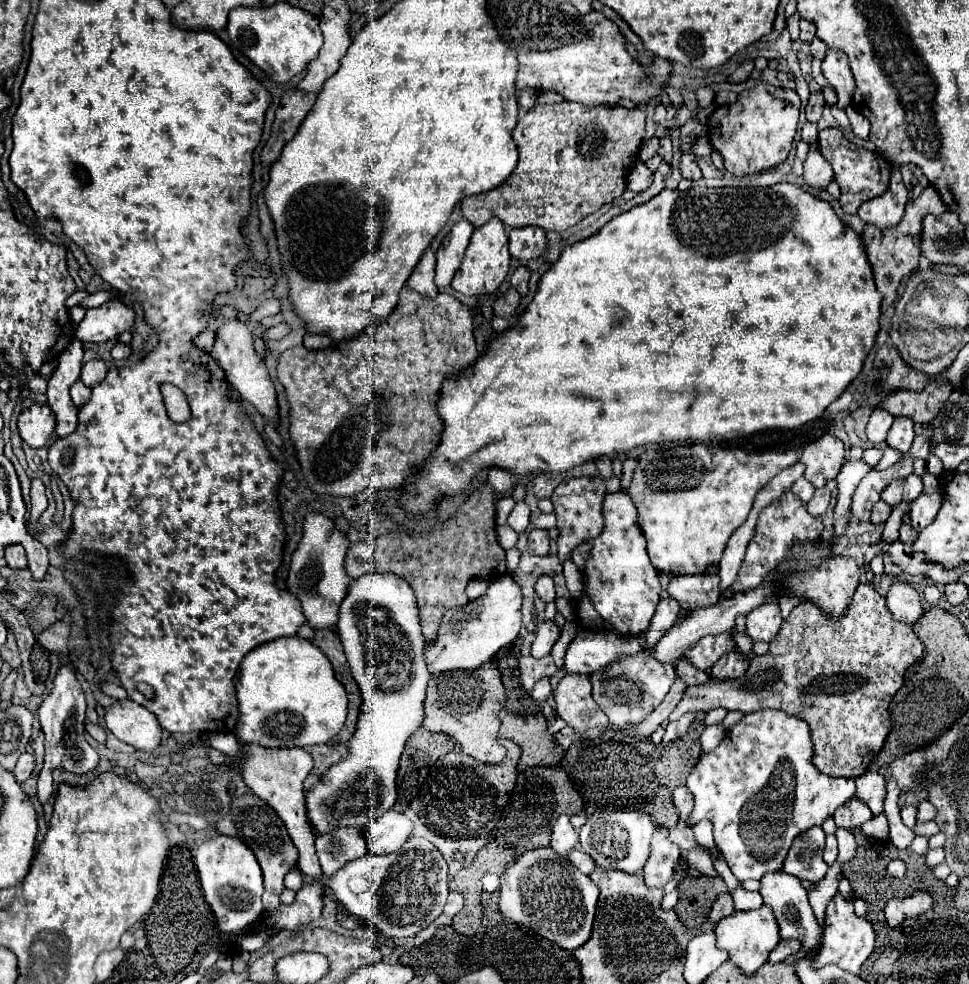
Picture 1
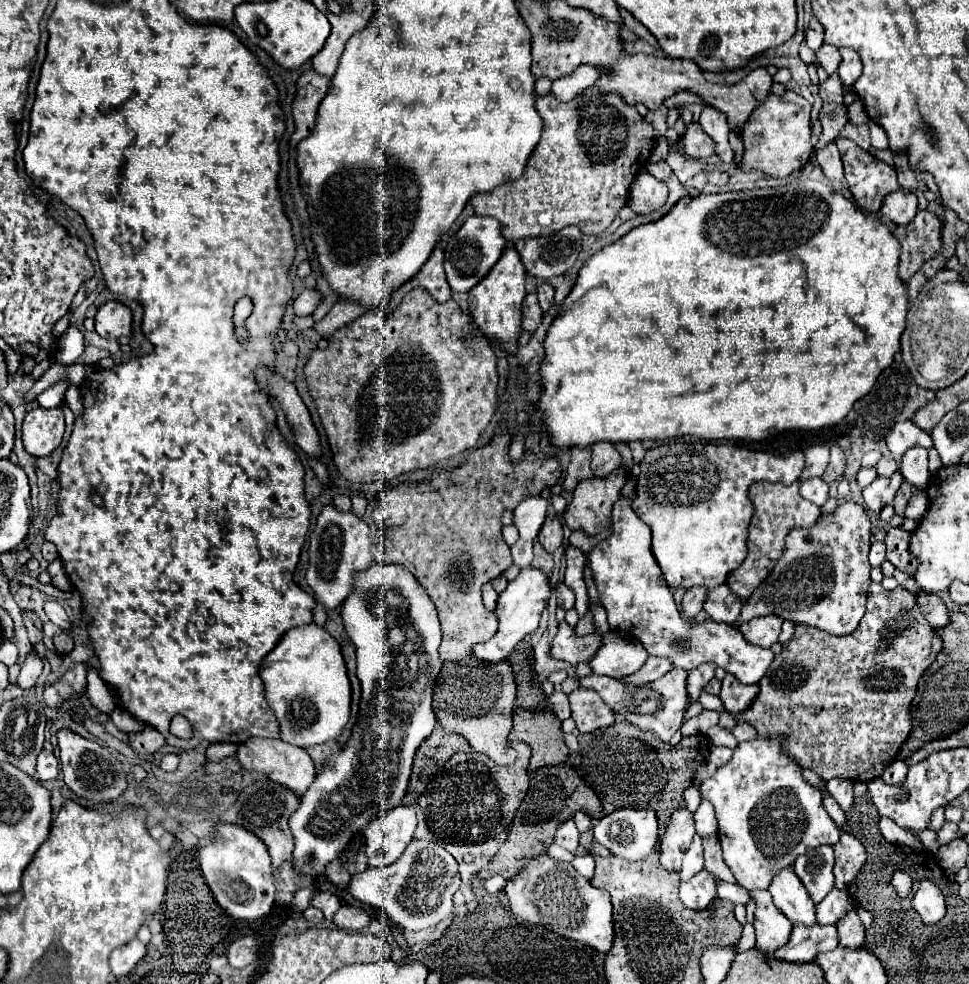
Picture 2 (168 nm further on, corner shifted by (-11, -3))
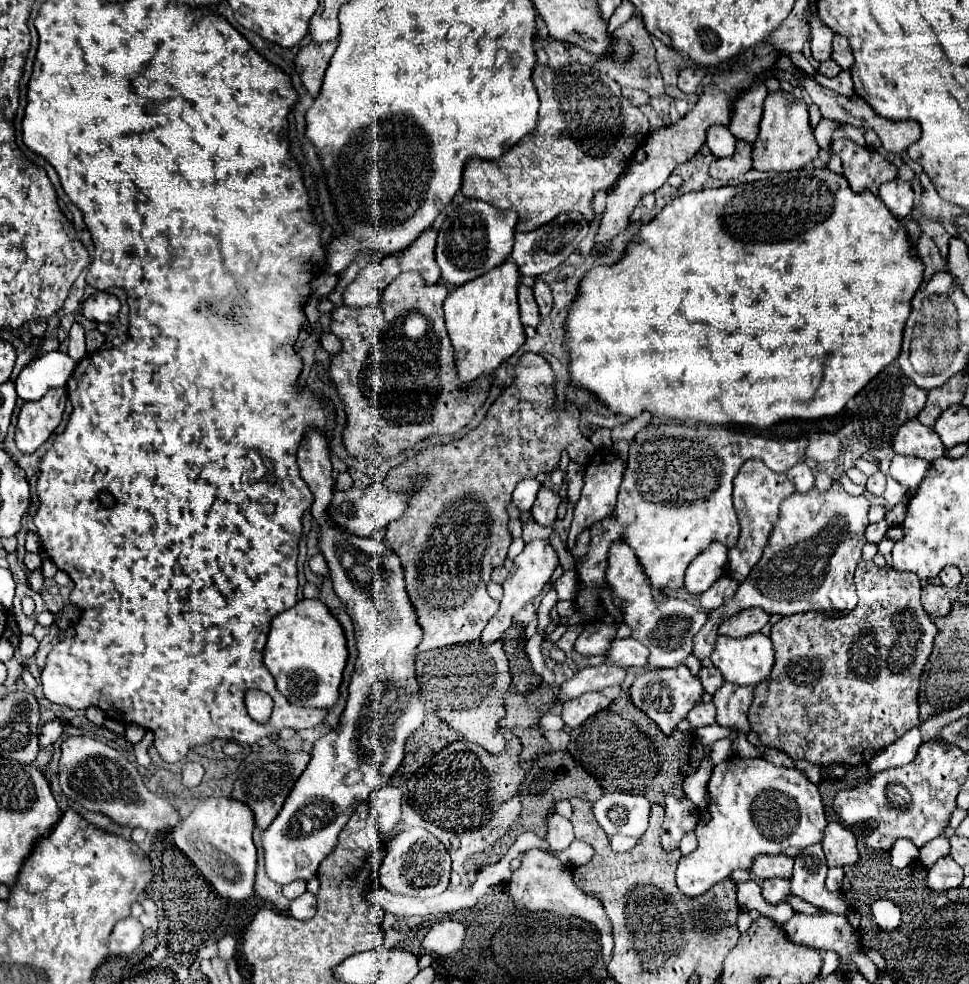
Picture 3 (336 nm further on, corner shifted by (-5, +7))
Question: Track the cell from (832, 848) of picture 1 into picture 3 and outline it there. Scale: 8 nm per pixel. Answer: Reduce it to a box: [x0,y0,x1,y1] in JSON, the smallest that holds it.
[822,823,858,867]

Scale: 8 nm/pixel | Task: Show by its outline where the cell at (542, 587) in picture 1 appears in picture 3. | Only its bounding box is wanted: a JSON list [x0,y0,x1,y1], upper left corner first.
[554,571,578,601]

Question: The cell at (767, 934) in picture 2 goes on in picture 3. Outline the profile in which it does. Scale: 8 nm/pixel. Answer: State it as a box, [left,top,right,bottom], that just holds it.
[760,879,790,905]

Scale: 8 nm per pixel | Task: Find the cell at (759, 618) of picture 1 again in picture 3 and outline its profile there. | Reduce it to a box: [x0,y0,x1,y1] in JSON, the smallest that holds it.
[718,609,770,637]

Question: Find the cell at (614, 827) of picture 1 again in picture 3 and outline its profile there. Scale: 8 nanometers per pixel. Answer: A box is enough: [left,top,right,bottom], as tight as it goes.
[594,793,650,837]

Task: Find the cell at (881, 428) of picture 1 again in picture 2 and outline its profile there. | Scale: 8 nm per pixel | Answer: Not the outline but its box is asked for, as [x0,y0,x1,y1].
[884,421,932,457]

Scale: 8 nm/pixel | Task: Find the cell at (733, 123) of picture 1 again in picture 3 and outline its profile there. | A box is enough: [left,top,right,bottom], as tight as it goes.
[752,93,818,171]

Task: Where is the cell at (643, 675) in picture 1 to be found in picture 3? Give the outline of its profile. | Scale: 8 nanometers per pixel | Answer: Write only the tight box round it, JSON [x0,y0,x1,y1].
[628,665,702,735]

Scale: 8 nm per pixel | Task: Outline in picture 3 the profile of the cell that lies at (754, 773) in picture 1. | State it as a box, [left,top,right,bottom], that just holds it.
[676,757,826,897]

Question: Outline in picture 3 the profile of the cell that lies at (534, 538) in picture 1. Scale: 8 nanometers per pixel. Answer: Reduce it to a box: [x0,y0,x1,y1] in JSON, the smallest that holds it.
[532,487,562,525]

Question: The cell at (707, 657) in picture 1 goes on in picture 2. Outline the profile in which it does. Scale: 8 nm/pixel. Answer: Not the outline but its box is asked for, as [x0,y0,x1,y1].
[588,495,774,683]

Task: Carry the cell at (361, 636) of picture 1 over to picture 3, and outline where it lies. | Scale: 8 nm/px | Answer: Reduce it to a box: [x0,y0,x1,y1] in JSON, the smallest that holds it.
[262,429,424,885]

